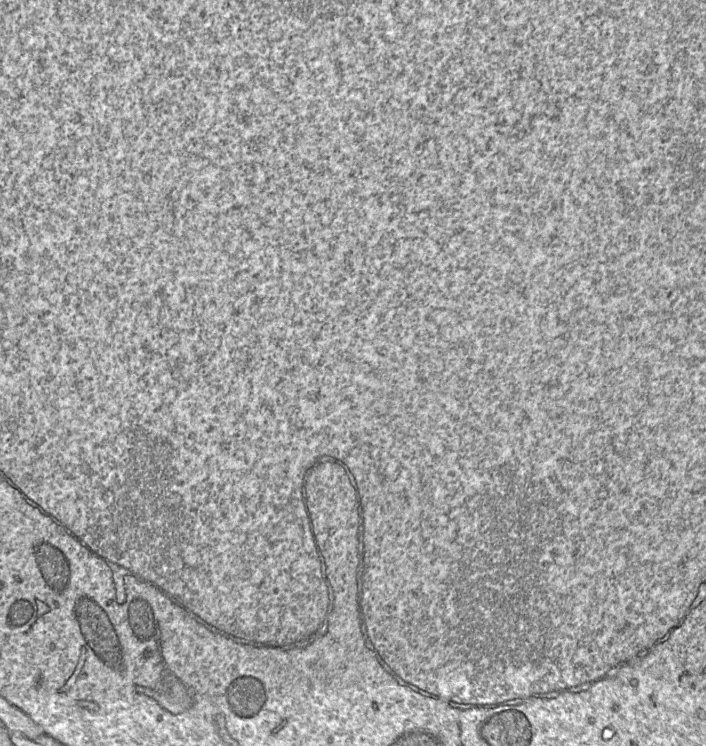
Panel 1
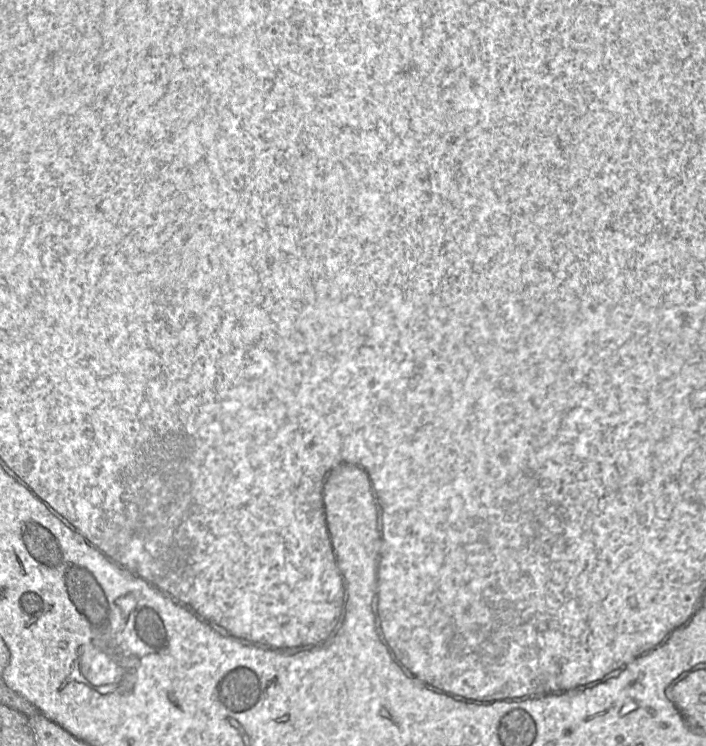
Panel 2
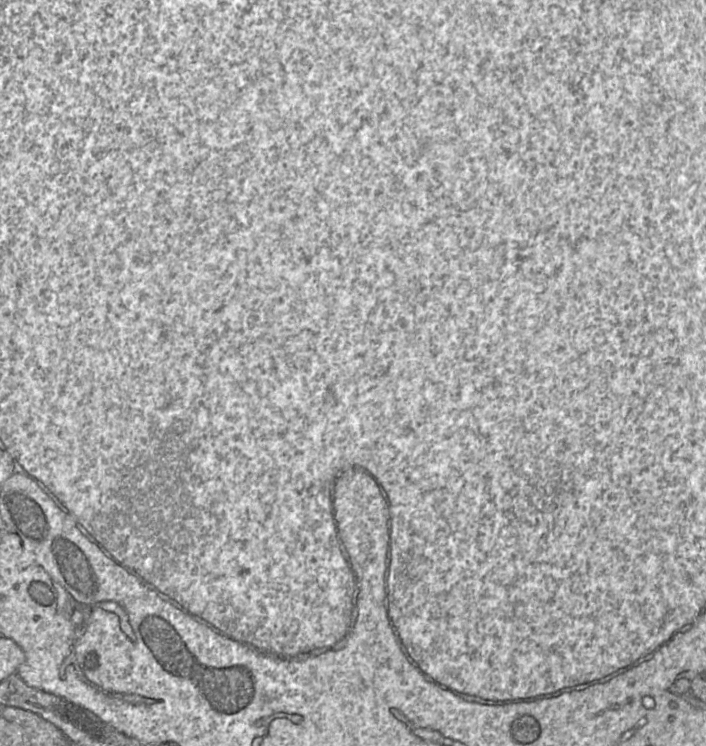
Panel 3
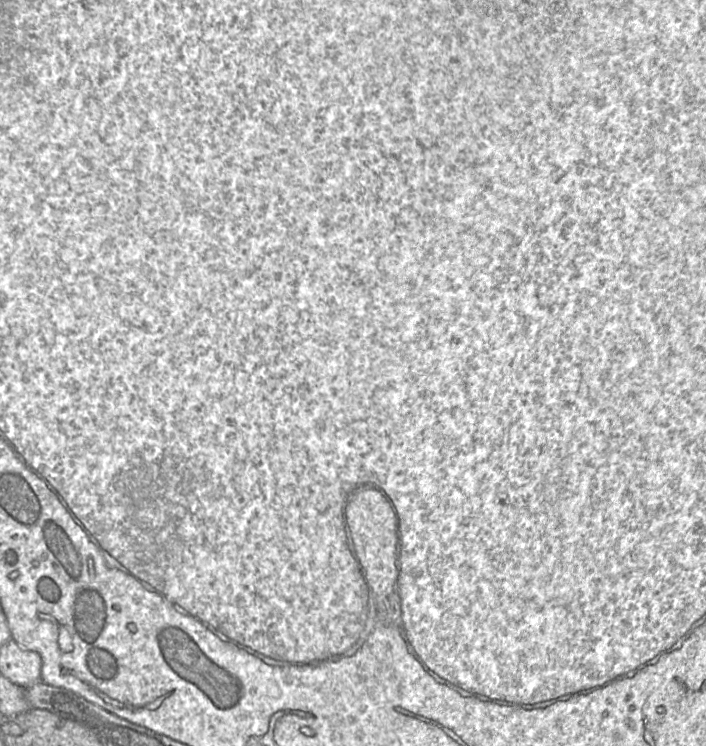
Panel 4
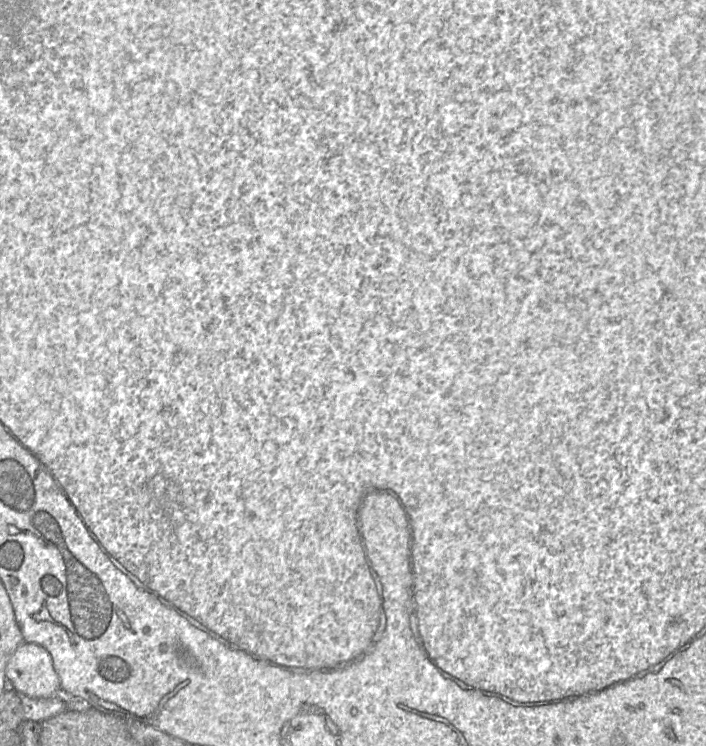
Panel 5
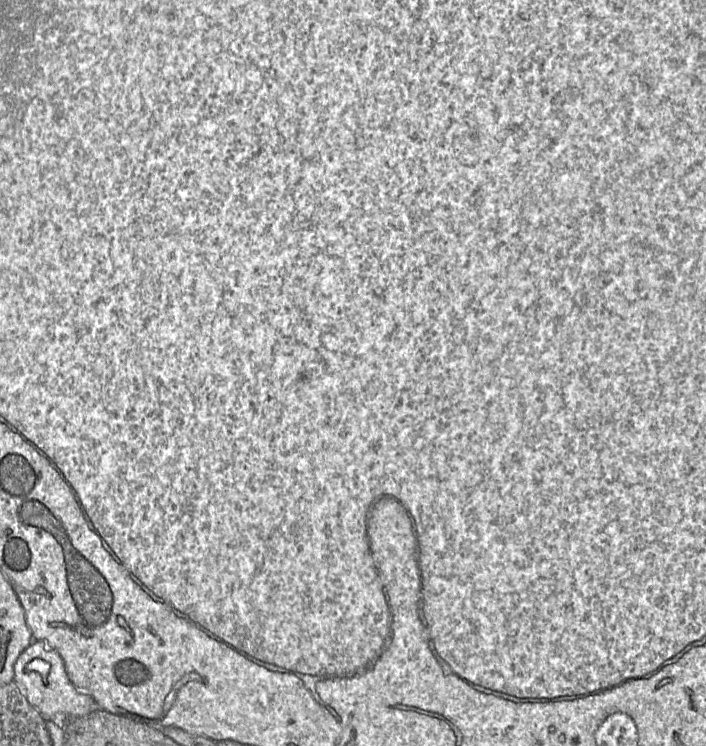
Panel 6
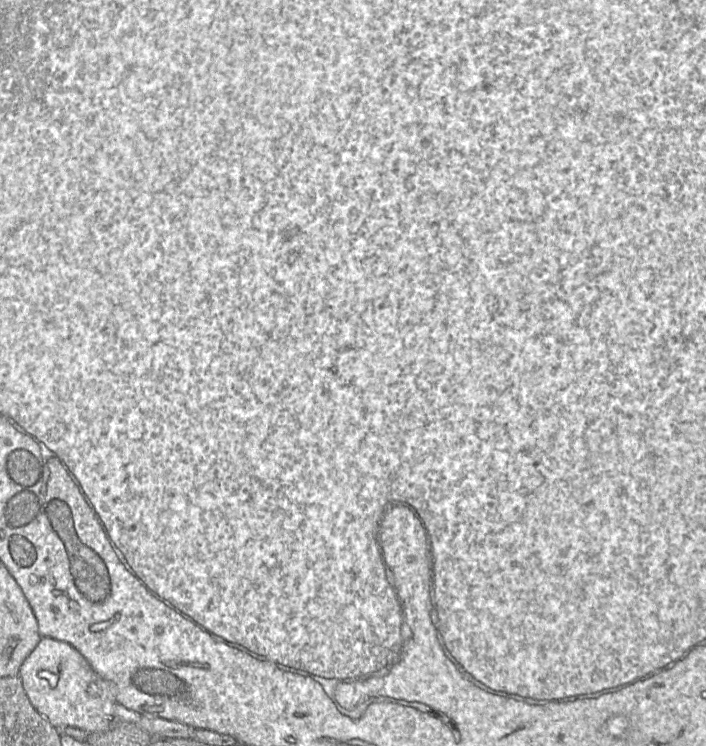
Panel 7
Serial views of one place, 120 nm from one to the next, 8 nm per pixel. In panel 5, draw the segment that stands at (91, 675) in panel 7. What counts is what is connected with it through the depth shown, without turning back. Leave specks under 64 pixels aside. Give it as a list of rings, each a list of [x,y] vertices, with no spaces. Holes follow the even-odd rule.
[[[21,644],[8,660],[5,676],[16,692],[31,698],[51,698],[63,691],[50,653],[38,644]]]

